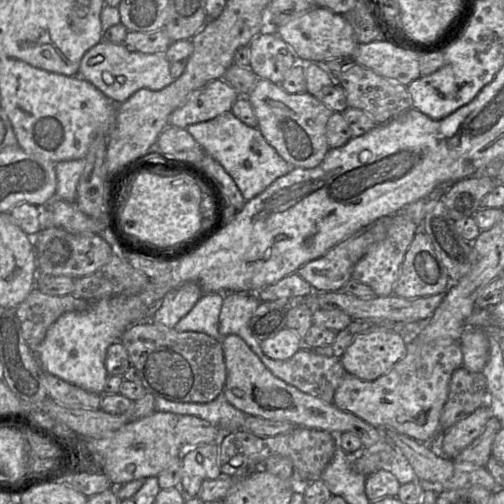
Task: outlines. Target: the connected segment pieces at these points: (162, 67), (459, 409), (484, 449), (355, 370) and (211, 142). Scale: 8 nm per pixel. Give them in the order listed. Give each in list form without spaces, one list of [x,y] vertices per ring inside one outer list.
[[[101,40],[83,56],[78,75],[91,82],[115,104],[121,104],[142,88],[158,91],[170,85],[174,81],[170,65],[165,54],[132,51],[124,43]]]
[[[457,368],[450,379],[447,401],[440,415],[443,432],[488,402],[486,378],[482,372]]]
[[[492,416],[488,420],[483,432],[453,460],[456,463],[469,462],[485,467],[491,457],[492,444],[500,428],[502,427],[499,420],[495,416]]]
[[[373,327],[356,336],[341,356],[341,364],[361,380],[375,380],[405,356],[407,340],[391,329]]]
[[[232,111],[225,112],[217,117],[215,117],[212,120],[206,121],[206,122],[200,122],[200,123],[195,123],[192,125],[189,125],[186,127],[187,132],[199,143],[199,145],[203,148],[206,154],[209,154],[212,156],[215,160],[217,160],[224,170],[232,177],[234,182],[236,183],[237,187],[241,191],[244,199],[246,201],[249,201],[256,197],[257,195],[261,194],[263,191],[265,191],[275,180],[277,180],[279,177],[287,175],[293,168],[299,168],[299,167],[293,167],[289,165],[277,152],[276,150],[266,141],[262,133],[258,128],[251,128],[241,122],[238,118],[236,118]]]

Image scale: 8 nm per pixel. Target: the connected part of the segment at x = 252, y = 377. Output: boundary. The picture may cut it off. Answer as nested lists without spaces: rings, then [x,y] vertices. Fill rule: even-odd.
[[[230,334],[224,337],[221,345],[227,371],[223,394],[234,408],[245,415],[286,421],[296,425],[296,427],[327,431],[334,435],[351,432],[359,437],[363,448],[369,448],[378,442],[386,442],[382,430],[350,412],[338,409],[333,403],[326,403],[275,377],[238,335]]]

